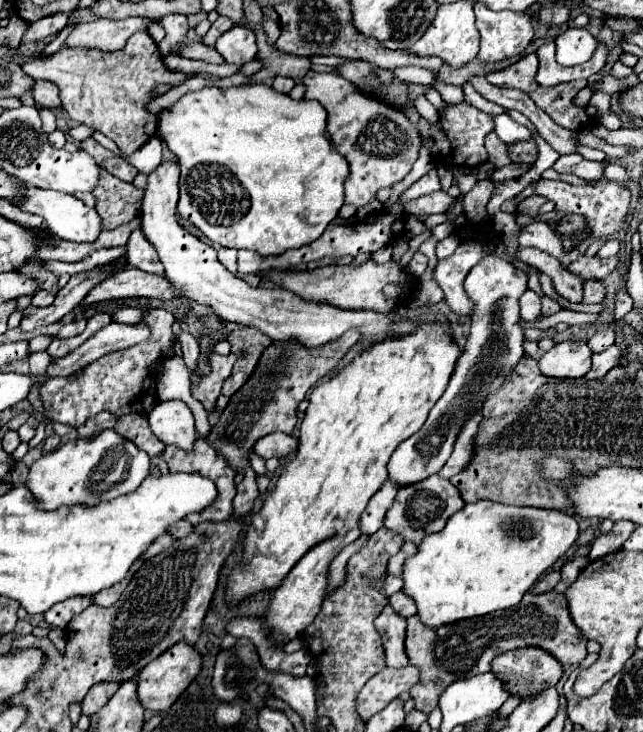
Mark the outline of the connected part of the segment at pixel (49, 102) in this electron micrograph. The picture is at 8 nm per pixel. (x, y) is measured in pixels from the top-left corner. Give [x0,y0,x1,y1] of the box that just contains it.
[31,79,61,109]

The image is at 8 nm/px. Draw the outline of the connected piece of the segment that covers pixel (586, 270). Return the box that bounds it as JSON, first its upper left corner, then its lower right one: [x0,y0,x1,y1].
[567,253,619,281]

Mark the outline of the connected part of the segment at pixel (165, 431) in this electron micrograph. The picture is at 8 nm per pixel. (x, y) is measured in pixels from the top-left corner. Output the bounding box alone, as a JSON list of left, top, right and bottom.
[149,401,197,453]

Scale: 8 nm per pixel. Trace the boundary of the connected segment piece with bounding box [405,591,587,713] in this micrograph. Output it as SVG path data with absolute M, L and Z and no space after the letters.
M555 591L543 595L525 593L521 603L509 611L497 611L481 619L465 619L465 623L453 623L453 627L441 627L437 631L427 629L429 627L421 627L415 615L407 619L405 649L411 665L419 669L419 681L409 689L409 695L415 701L415 709L423 713L431 713L437 707L437 699L449 683L461 677L487 673L491 659L503 651L535 645L547 649L563 665L579 665L587 657L587 637L571 619L565 593Z

